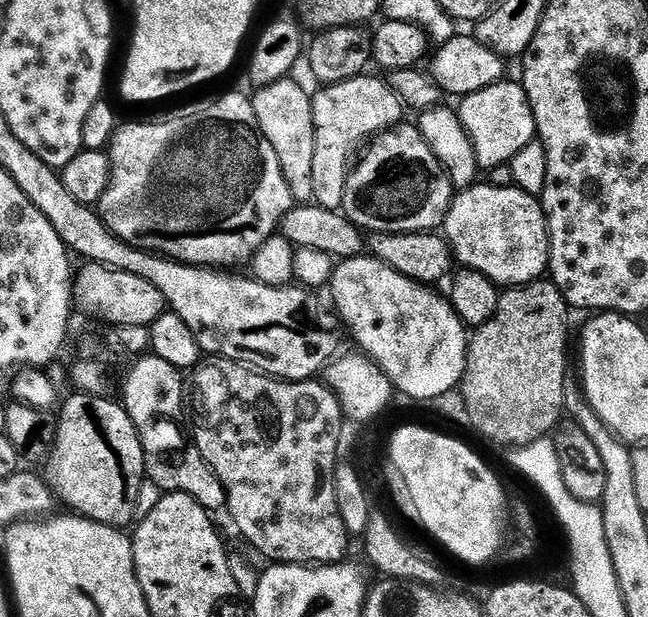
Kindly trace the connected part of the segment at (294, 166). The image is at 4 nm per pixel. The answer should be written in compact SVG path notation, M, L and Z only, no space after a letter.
M285 78L266 84L255 89L256 96L251 97L256 115L256 126L274 146L274 154L278 154L278 162L282 166L282 174L290 186L290 194L297 205L307 205L314 194L314 110L312 109L312 96L300 84L295 84L292 78Z

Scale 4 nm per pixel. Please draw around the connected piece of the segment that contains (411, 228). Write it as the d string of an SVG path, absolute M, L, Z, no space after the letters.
M401 122L395 128L379 133L367 145L368 153L361 158L360 165L357 168L355 165L348 173L342 212L365 233L431 232L443 225L448 207L452 205L454 189L448 171L440 165L426 138L422 138L419 127L408 123Z

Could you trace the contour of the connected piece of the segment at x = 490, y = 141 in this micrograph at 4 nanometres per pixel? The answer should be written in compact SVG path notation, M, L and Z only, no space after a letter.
M505 78L494 86L486 86L474 94L463 97L459 104L458 115L460 121L472 143L477 165L481 169L491 170L511 165L514 154L518 154L518 150L522 150L522 146L526 146L532 140L537 139L534 110L530 106L530 98L526 94L523 83L516 81L515 84L511 78Z

